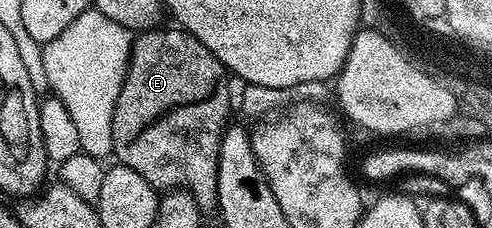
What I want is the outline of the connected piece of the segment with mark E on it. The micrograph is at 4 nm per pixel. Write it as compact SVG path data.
M173 28L174 30L162 29L145 29L133 39L126 81L122 83L120 96L116 100L116 108L112 116L112 144L114 145L112 154L121 165L132 168L132 172L140 172L140 176L144 176L144 180L148 180L150 186L162 192L177 189L185 190L194 199L194 203L197 204L199 209L203 212L213 211L218 205L218 153L222 143L222 131L228 125L226 117L232 113L230 97L228 96L228 84L226 83L228 71L220 60L216 60L216 56L212 56L212 52L208 52L208 48L204 48L204 44L200 44L200 40L194 38L193 34L188 34L181 28Z

